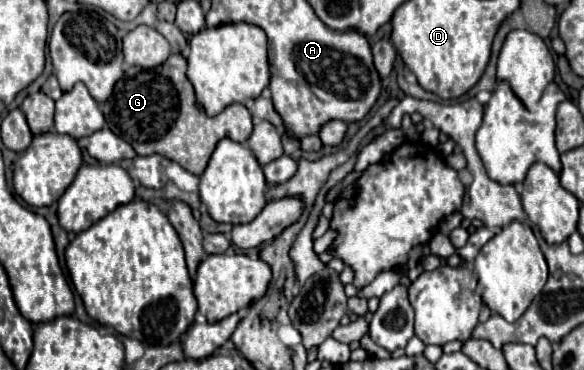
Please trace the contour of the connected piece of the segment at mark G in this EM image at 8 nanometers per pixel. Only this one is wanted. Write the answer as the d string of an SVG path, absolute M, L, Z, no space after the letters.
M171 54L161 66L143 70L127 68L115 84L113 96L101 104L107 126L113 134L127 140L139 156L161 154L193 174L203 174L219 140L231 138L245 142L253 132L251 114L243 104L231 104L217 116L207 116L197 104L193 84L185 76L187 60L181 54Z

